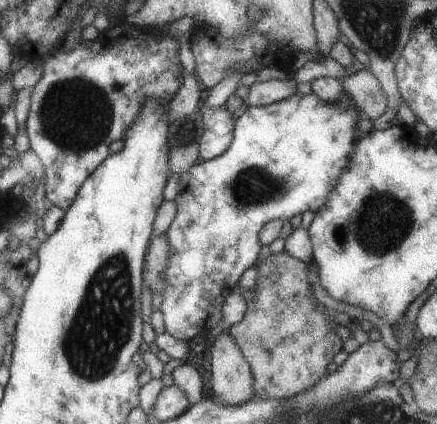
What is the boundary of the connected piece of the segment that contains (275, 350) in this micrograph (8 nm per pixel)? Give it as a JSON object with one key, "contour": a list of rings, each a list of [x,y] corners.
{"contour":[[[284,250],[281,254],[263,259],[256,266],[259,276],[258,283],[252,289],[254,298],[247,302],[242,321],[230,326],[230,335],[251,365],[257,397],[284,401],[312,387],[322,376],[327,376],[326,366],[343,349],[343,341],[332,330],[337,324],[317,308],[318,300],[314,297],[307,279],[308,271],[315,267],[314,262],[304,263]]]}

